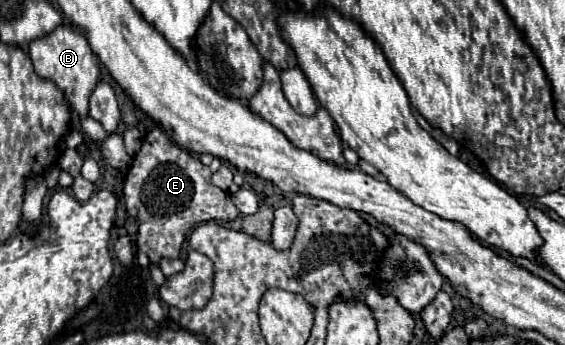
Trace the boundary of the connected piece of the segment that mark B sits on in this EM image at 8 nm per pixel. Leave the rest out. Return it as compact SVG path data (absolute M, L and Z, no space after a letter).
M58 26L56 30L52 30L50 34L46 34L44 38L38 38L30 44L28 48L28 56L34 64L34 72L44 78L44 80L52 80L62 92L66 102L70 104L72 110L76 110L80 116L88 114L88 98L98 82L98 60L94 58L88 40L76 32L70 26Z

